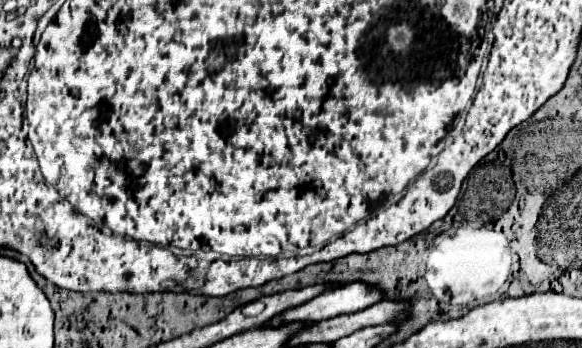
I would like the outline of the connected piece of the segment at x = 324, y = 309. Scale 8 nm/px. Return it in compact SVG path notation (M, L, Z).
M355 281L353 285L343 285L333 291L325 291L311 301L293 307L269 321L269 325L283 325L287 321L305 321L305 323L317 323L329 317L337 317L343 313L355 313L365 309L367 305L373 305L381 301L381 289L375 285L365 285Z

